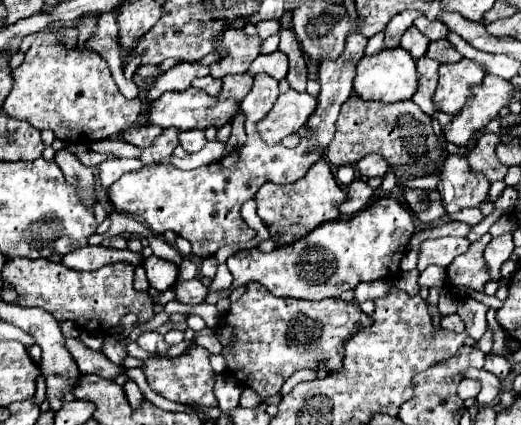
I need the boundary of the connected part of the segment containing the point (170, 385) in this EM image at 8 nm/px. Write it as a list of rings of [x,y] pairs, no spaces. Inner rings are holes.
[[[150,331],[150,333],[142,333],[136,343],[152,353],[154,357],[148,357],[142,363],[142,371],[146,375],[146,381],[150,385],[152,391],[156,391],[158,395],[176,401],[176,403],[188,403],[188,405],[202,405],[202,407],[218,407],[218,401],[214,397],[214,369],[210,365],[210,351],[202,345],[194,345],[188,353],[182,353],[178,357],[168,357],[168,349],[170,345],[164,341],[164,337],[158,331]]]

